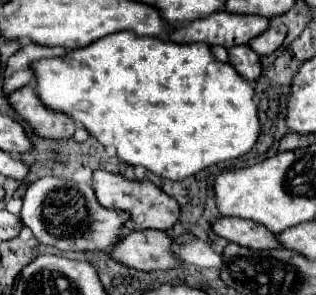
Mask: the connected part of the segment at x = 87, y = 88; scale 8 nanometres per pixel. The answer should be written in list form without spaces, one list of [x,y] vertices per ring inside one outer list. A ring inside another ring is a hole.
[[[116,32],[116,34],[108,34],[100,40],[96,40],[94,44],[90,44],[86,48],[70,50],[64,58],[38,60],[36,64],[32,64],[32,68],[34,68],[34,74],[36,74],[36,92],[48,108],[66,112],[68,116],[72,116],[72,120],[76,124],[84,126],[92,136],[96,136],[98,142],[114,146],[120,160],[124,160],[132,166],[140,164],[140,166],[148,168],[152,174],[168,178],[168,180],[184,180],[184,178],[204,170],[210,164],[238,158],[238,156],[246,154],[258,142],[258,136],[260,136],[260,116],[258,116],[258,106],[254,102],[254,88],[236,72],[236,68],[232,68],[232,64],[216,60],[208,44],[200,44],[200,42],[196,42],[196,44],[178,44],[178,42],[160,40],[160,38],[136,36],[134,32]]]

